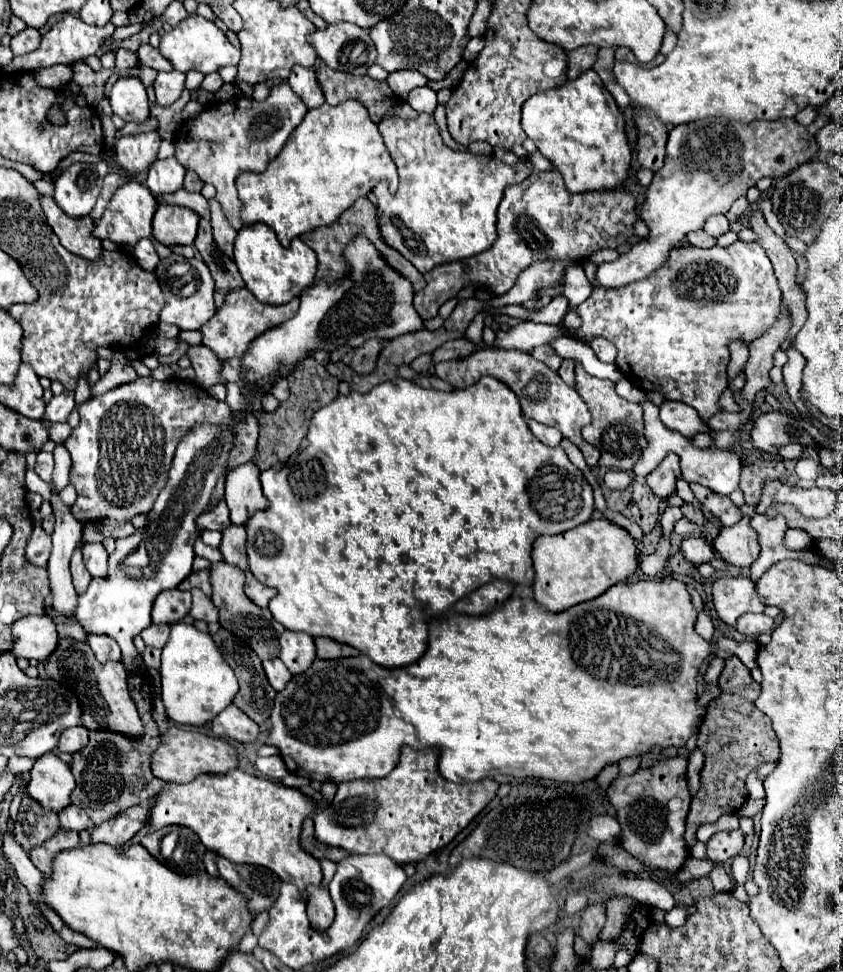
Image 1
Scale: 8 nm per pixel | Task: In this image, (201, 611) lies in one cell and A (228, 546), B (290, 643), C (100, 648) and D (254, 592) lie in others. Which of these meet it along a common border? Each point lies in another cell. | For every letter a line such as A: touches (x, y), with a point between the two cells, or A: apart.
A: apart
B: apart
C: apart
D: apart

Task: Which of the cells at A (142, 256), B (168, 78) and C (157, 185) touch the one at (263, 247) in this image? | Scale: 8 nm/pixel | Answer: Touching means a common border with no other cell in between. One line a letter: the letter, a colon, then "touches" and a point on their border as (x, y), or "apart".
A: apart
B: apart
C: apart

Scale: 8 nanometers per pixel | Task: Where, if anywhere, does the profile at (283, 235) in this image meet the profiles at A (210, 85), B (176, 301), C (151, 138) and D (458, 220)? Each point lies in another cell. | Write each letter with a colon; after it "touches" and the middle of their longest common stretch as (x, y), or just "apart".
A: apart
B: apart
C: apart
D: touches (393, 161)

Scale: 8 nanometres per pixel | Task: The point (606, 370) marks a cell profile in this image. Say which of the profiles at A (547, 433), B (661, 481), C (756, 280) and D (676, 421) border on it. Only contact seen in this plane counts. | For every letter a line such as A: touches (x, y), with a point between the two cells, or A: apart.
A: apart
B: apart
C: touches (568, 336)
D: apart

